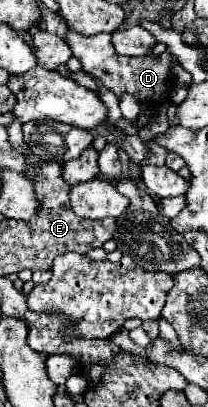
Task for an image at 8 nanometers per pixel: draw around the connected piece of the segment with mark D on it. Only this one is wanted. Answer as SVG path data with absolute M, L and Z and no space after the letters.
M73 30L67 32L67 44L73 50L73 56L77 56L83 64L83 72L89 72L93 78L99 78L105 88L109 88L115 96L123 94L133 94L139 104L147 104L151 110L161 108L163 104L171 102L173 90L175 90L175 80L171 74L171 68L179 62L171 58L171 52L163 52L161 56L141 56L141 58L131 58L131 56L119 56L115 54L115 48L111 46L111 34L95 34L95 36L83 36Z

